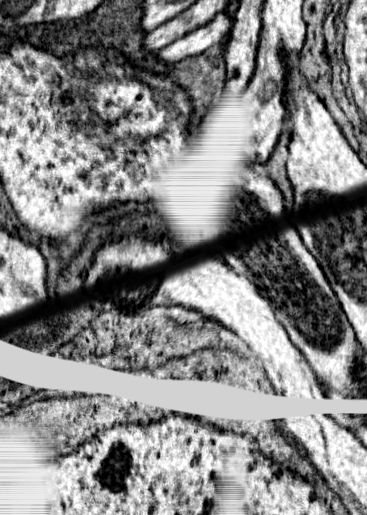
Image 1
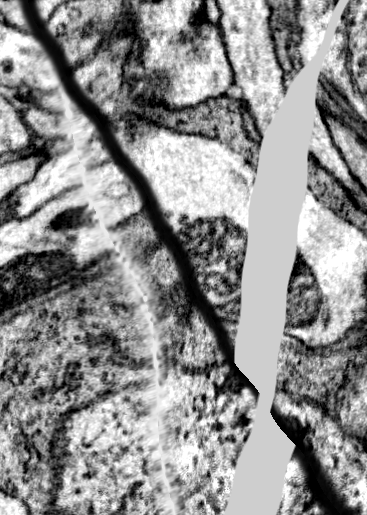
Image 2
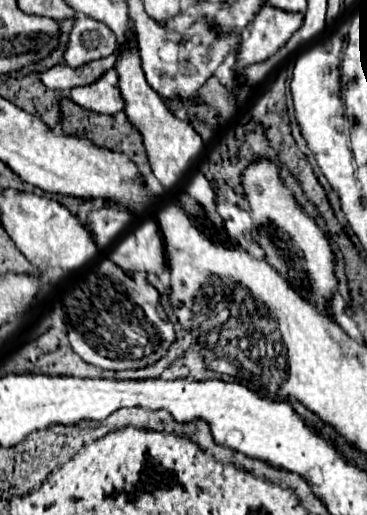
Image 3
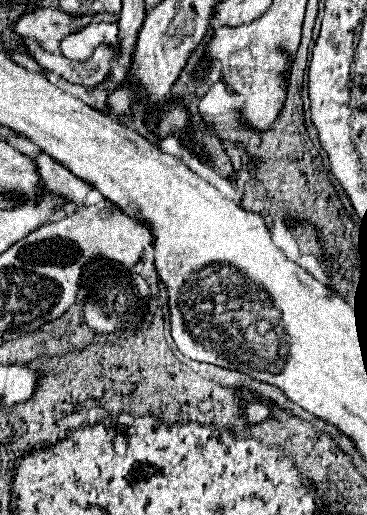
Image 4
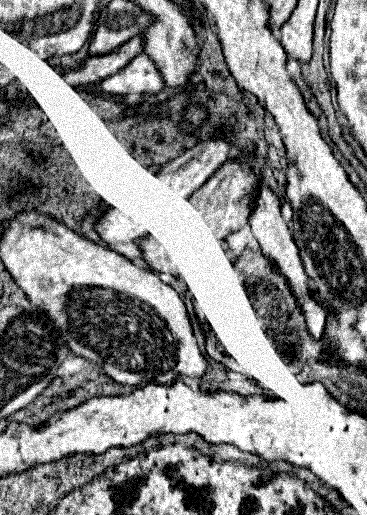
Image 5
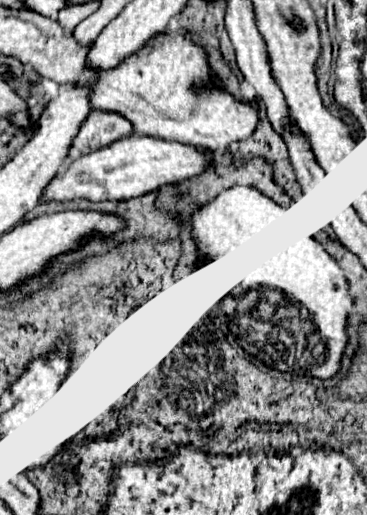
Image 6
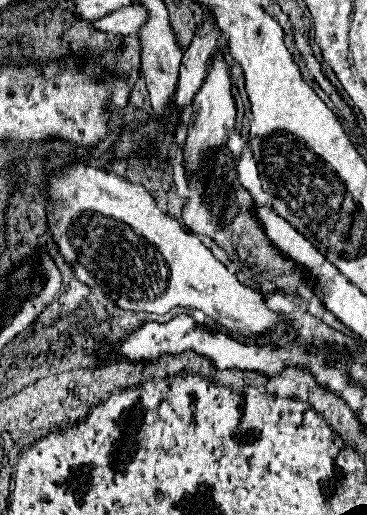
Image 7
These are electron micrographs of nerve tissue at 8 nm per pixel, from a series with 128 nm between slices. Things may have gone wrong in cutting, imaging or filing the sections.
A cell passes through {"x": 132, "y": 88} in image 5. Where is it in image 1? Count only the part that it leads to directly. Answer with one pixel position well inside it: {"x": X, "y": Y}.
{"x": 196, "y": 43}

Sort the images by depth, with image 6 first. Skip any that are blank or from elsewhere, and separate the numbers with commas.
6, 2, 4, 3, 5, 7, 1

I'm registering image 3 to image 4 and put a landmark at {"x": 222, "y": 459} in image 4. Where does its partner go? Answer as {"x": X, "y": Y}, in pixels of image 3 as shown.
{"x": 227, "y": 473}

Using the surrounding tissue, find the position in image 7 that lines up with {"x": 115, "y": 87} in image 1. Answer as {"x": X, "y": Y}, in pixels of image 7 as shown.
{"x": 80, "y": 49}

